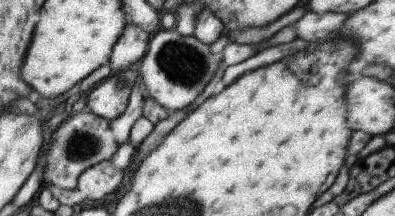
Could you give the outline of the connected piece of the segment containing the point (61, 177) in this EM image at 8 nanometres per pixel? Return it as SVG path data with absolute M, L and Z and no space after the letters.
M70 112L68 118L52 133L52 144L48 146L48 154L44 160L45 182L49 187L60 187L74 190L77 188L78 177L87 168L100 164L102 160L111 159L118 148L116 136L110 130L109 120L94 112Z

